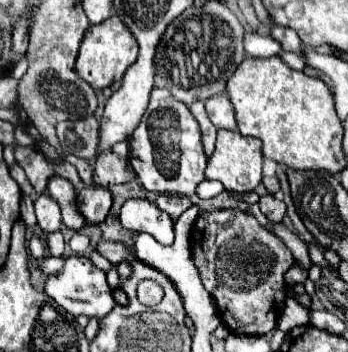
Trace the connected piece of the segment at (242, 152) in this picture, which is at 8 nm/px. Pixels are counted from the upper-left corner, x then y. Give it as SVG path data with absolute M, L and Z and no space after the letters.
M217 130L217 146L213 156L207 160L207 180L219 180L229 192L251 192L261 182L263 152L259 138L245 138L237 130Z

